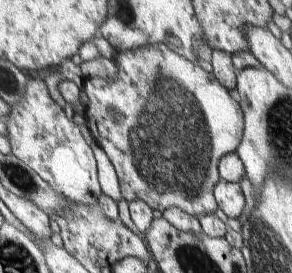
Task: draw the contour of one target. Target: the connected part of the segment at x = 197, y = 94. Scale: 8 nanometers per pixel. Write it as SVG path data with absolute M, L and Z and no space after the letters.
M150 43L118 54L118 79L87 78L83 91L87 95L86 125L96 144L113 164L122 197L128 203L145 201L160 212L179 207L196 219L214 214L218 208L213 196L213 187L219 180L218 160L234 152L244 135L245 121L235 95L197 63L192 63L166 45Z

